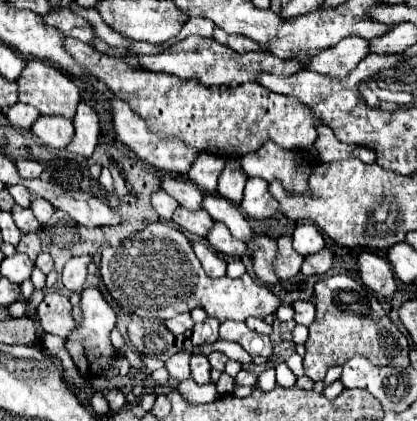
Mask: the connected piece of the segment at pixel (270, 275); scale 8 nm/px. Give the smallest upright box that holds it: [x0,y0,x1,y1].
[248,235,280,285]

